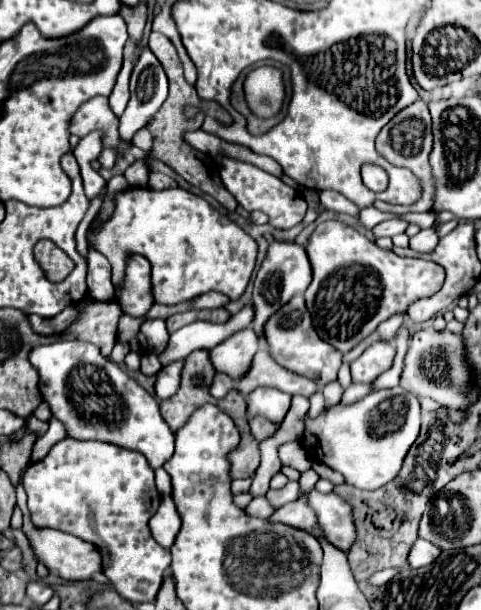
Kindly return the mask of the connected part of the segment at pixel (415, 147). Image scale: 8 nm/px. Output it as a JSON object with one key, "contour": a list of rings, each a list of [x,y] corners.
{"contour":[[[416,100],[408,108],[400,110],[378,134],[376,150],[388,162],[392,162],[396,166],[410,168],[422,180],[422,188],[424,188],[422,196],[424,198],[418,200],[420,202],[420,212],[430,212],[432,204],[434,204],[436,188],[434,188],[434,180],[432,180],[432,168],[430,168],[430,162],[428,162],[430,152],[432,152],[432,120],[430,120],[430,112],[428,112],[428,104],[422,102],[422,100]]]}

